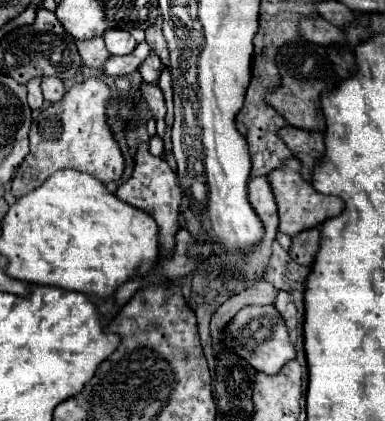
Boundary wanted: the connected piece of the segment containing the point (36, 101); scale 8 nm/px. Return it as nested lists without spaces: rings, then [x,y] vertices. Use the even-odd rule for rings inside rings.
[[[32,78],[32,80],[26,84],[26,88],[28,88],[28,104],[30,104],[30,108],[32,108],[32,110],[42,108],[44,98],[42,98],[42,90],[40,90],[40,78]]]

